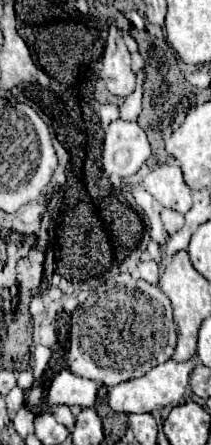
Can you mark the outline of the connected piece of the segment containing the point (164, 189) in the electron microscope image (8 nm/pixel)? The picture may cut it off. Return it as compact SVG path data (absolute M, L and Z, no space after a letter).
M159 165L143 181L143 187L163 205L179 213L191 209L191 191L177 165Z

